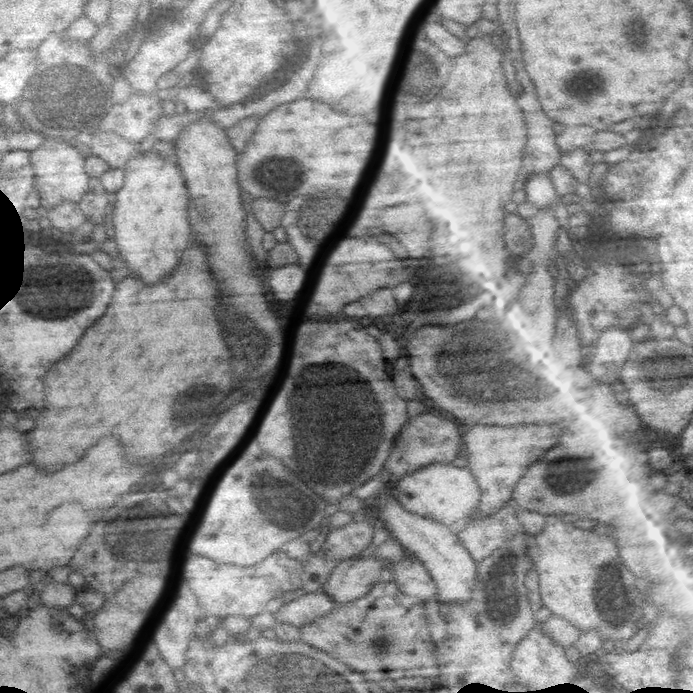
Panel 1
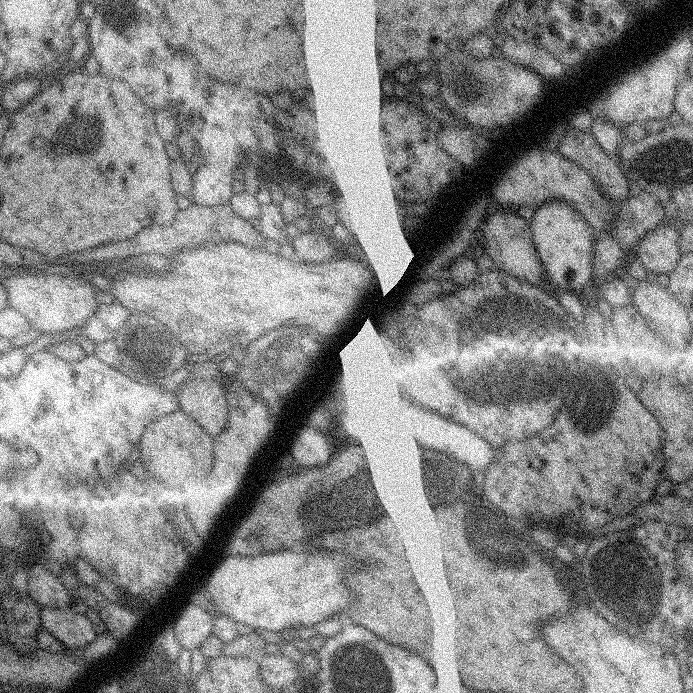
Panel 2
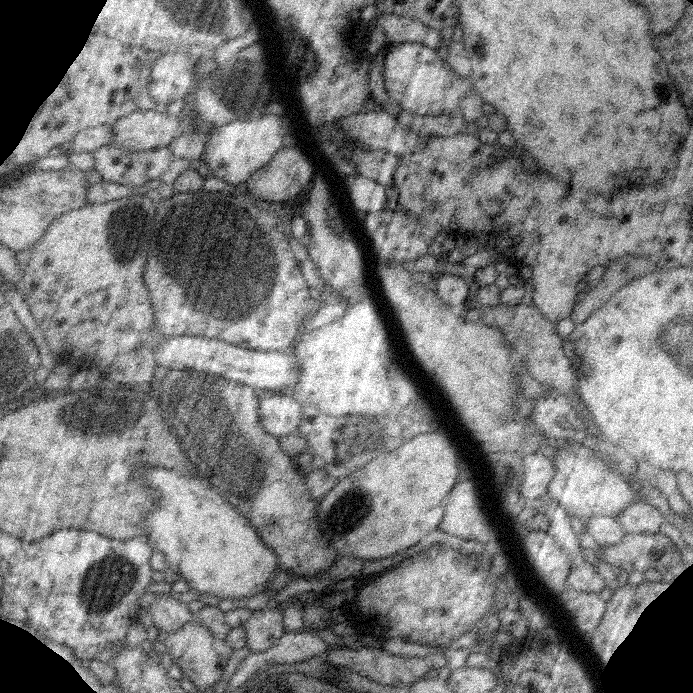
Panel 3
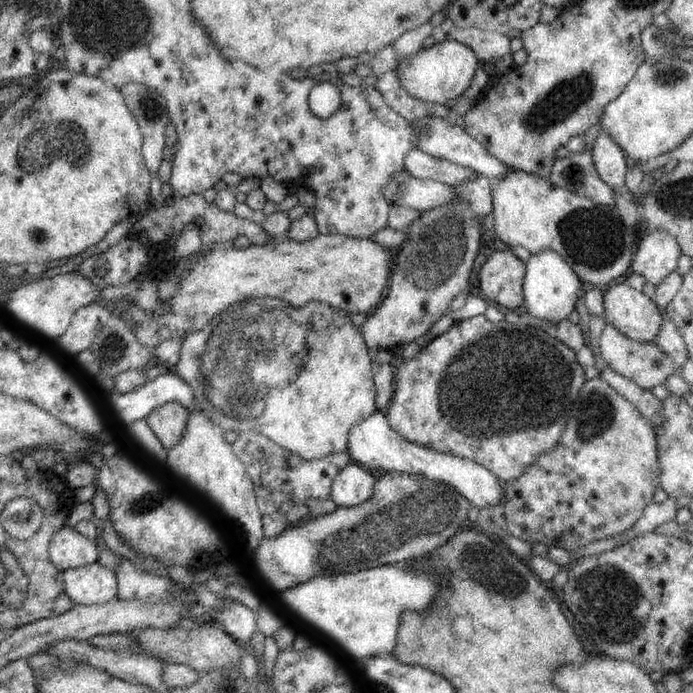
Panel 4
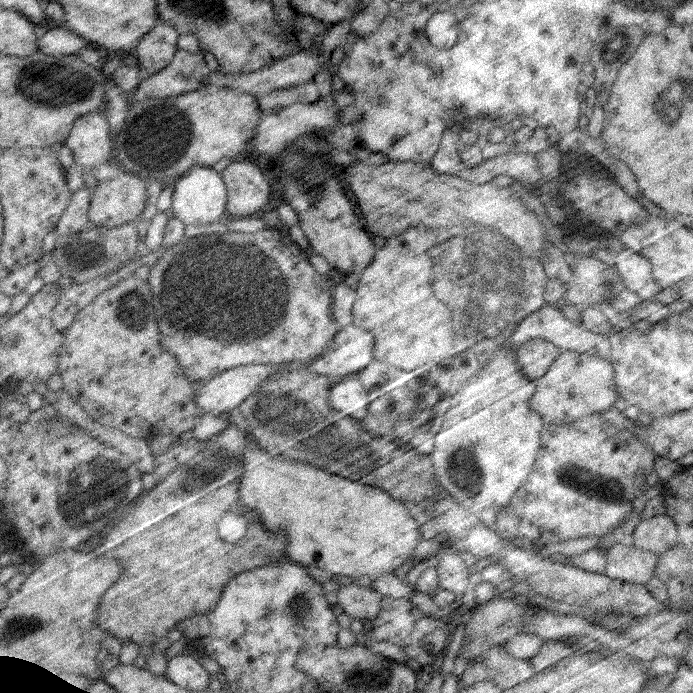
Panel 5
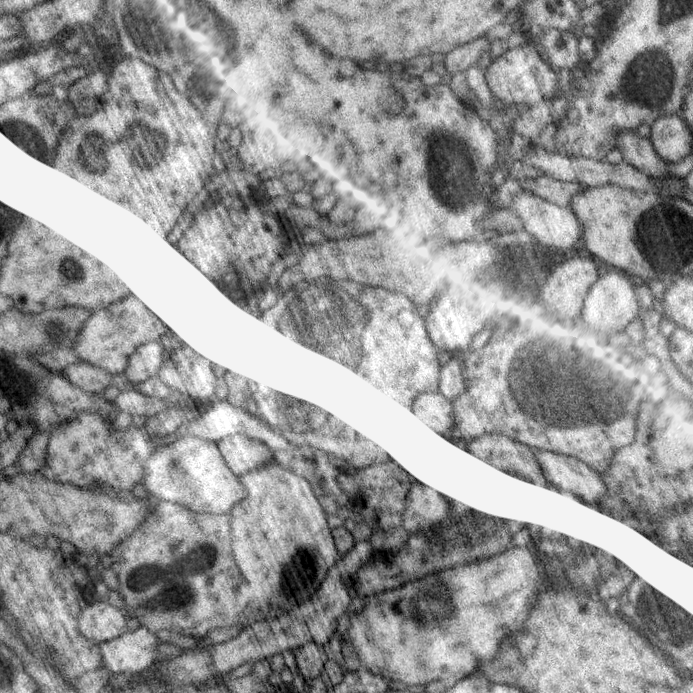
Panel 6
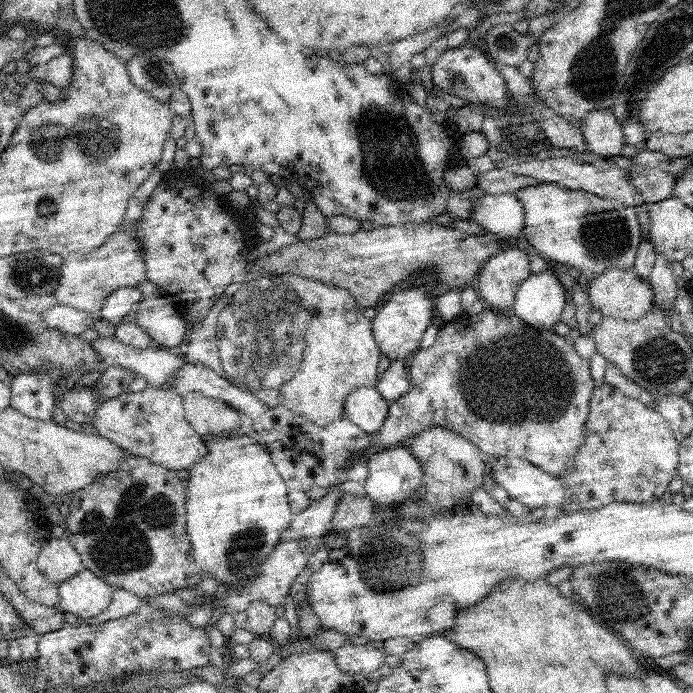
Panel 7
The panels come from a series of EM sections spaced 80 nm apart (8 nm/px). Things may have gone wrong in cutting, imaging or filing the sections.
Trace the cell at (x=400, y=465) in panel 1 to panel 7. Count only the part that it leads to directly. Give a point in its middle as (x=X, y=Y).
(x=500, y=278)

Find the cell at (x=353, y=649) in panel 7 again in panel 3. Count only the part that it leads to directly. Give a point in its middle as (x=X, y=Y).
(x=170, y=615)

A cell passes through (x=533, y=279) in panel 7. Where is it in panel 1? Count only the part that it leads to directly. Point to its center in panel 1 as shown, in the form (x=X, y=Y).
(x=446, y=492)

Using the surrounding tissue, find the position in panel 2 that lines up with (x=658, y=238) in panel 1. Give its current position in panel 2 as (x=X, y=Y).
(x=264, y=101)

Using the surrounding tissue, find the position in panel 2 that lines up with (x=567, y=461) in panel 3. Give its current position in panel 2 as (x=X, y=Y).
(x=91, y=293)

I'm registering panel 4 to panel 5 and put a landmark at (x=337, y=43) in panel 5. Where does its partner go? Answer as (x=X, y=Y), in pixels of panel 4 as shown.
(x=430, y=121)

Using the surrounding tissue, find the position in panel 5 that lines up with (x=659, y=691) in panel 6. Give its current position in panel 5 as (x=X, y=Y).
(x=98, y=572)

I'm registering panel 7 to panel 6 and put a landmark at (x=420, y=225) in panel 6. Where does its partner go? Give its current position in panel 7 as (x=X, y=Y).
(x=357, y=207)

